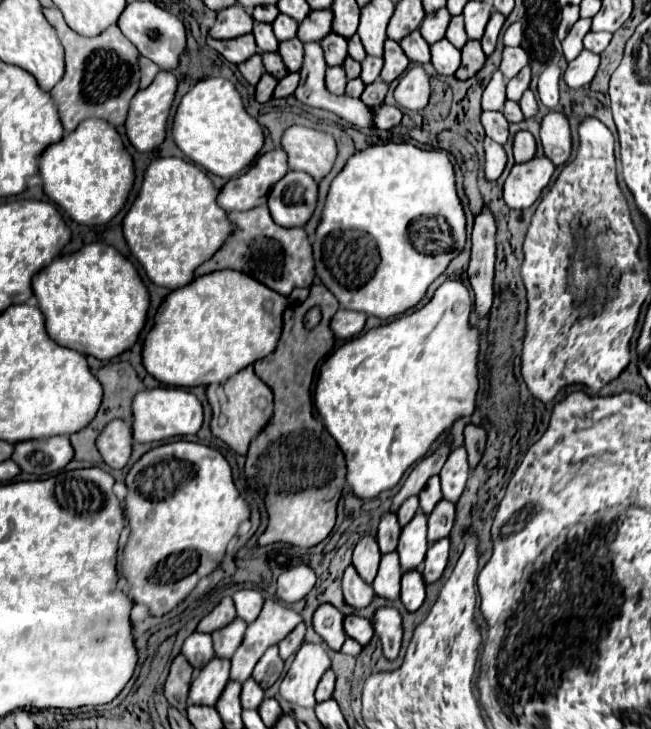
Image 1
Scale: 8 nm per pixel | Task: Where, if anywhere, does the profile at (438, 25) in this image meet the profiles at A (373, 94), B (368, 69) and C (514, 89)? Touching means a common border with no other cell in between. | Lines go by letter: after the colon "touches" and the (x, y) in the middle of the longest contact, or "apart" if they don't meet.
A: apart
B: apart
C: apart

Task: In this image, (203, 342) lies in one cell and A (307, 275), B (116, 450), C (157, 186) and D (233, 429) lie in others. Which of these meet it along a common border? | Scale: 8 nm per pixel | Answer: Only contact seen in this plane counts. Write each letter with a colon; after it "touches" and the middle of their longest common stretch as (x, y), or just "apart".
A: touches (246, 275)
B: apart
C: touches (183, 285)
D: touches (231, 377)

